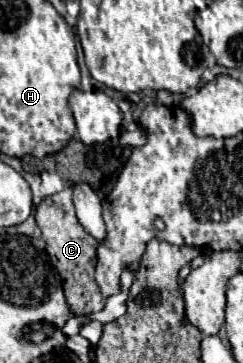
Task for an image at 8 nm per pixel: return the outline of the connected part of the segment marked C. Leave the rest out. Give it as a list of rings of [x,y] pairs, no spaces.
[[[70,186],[40,202],[40,206],[36,208],[36,224],[42,230],[42,240],[46,242],[46,252],[50,256],[50,262],[54,264],[54,268],[62,278],[64,294],[72,314],[90,316],[92,312],[102,310],[106,304],[106,298],[100,296],[100,288],[96,288],[96,282],[94,282],[98,240],[92,238],[88,232],[84,232],[84,228],[76,220]]]

